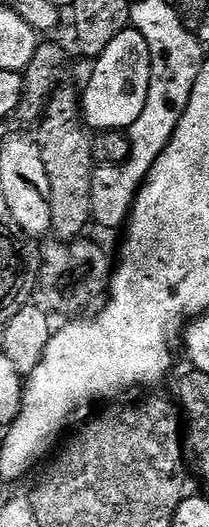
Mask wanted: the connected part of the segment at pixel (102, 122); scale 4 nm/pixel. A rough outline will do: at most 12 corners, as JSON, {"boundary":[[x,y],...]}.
{"boundary":[[123,29],[82,89],[85,126],[126,131],[146,107],[150,47]]}

